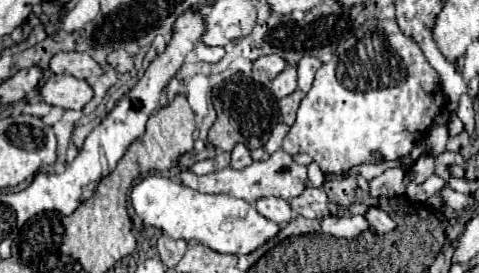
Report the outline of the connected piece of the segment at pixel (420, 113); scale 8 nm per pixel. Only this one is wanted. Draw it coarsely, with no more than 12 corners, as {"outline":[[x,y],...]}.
{"outline":[[396,20],[340,44],[282,142],[400,160],[446,98]]}

